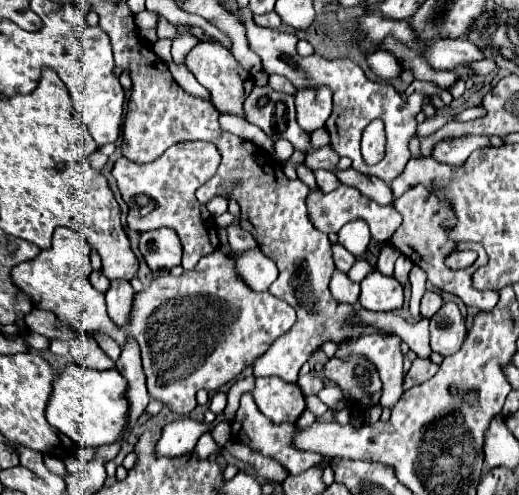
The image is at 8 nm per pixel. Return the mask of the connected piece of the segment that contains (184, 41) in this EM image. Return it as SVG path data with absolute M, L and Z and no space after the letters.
M178 24L176 32L178 34L172 38L172 60L176 64L182 64L182 60L184 60L182 56L186 56L192 50L192 46L198 42L198 38L192 36L192 26L188 26L188 24Z

